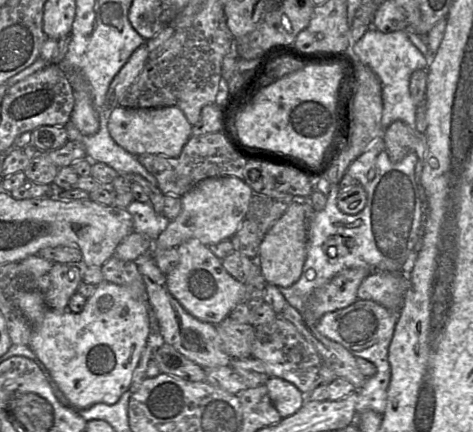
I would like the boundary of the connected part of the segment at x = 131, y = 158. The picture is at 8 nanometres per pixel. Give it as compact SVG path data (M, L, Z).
M110 109L99 112L101 128L92 137L82 134L82 141L67 134L69 141L81 142L86 150L86 158L92 162L102 162L112 167L119 175L137 173L144 177L150 184L157 186L155 177L137 160L137 157L119 146L109 134L107 123Z

